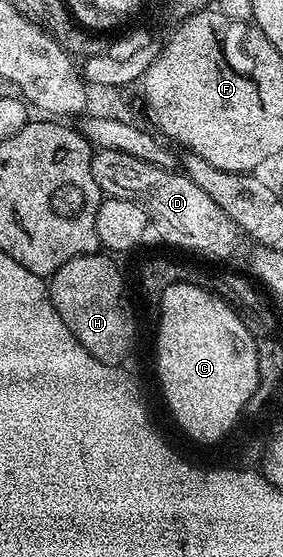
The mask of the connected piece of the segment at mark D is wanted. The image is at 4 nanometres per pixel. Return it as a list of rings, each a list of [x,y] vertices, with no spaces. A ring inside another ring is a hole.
[[[105,151],[103,155],[104,169],[99,169],[96,178],[101,193],[136,201],[155,223],[157,220],[162,227],[177,232],[188,248],[197,248],[208,256],[224,256],[231,250],[232,239],[238,236],[232,219],[214,198],[194,186],[183,171],[159,168],[157,164],[142,162],[142,158],[134,158],[125,152]]]

